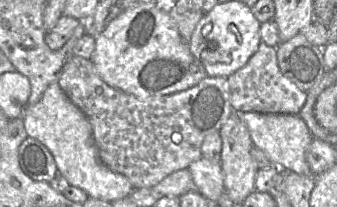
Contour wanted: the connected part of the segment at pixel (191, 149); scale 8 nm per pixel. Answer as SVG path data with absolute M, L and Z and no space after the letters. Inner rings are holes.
M74 56L58 83L67 97L86 115L101 161L112 171L126 176L134 189L153 188L173 172L188 168L202 156L201 146L207 135L220 131L233 112L227 77L209 77L177 93L141 99L106 84L96 72L91 59Z

